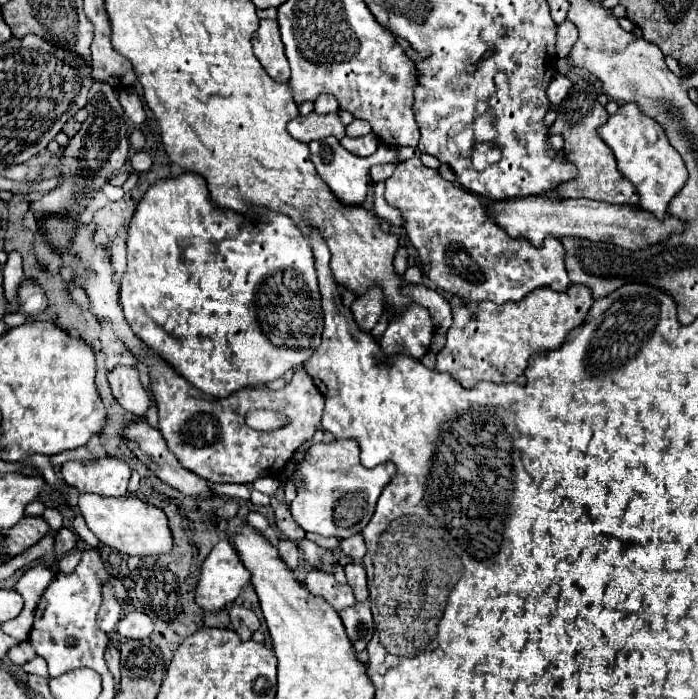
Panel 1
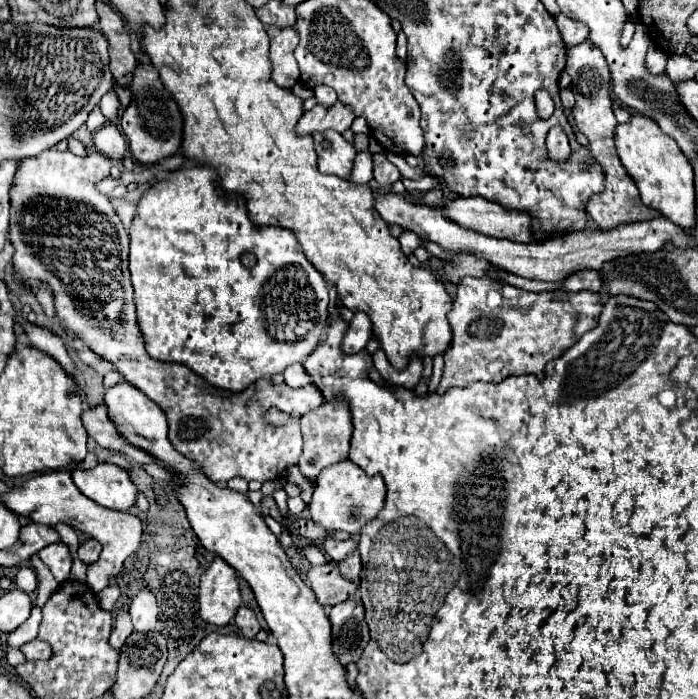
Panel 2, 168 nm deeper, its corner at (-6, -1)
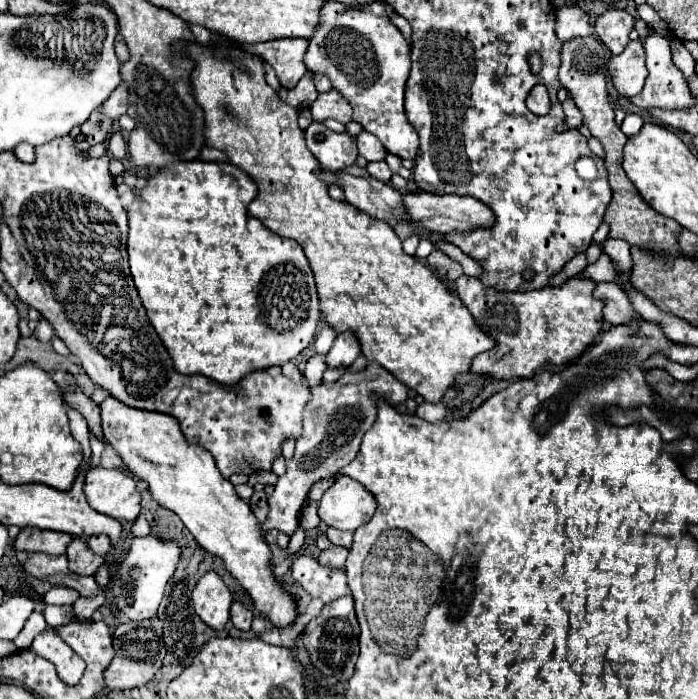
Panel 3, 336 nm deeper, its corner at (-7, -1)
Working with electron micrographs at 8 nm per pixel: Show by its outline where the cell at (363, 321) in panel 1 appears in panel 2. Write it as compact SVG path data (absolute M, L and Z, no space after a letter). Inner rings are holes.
M355 312L351 326L349 326L349 332L345 334L345 340L343 340L343 352L355 354L357 350L363 350L371 336L373 336L371 318L363 312Z

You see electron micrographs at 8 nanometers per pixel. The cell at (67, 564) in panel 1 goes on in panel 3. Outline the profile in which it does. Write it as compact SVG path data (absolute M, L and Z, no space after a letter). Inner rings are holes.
M90 536L88 546L96 550L96 554L108 554L110 552L110 538L108 536Z

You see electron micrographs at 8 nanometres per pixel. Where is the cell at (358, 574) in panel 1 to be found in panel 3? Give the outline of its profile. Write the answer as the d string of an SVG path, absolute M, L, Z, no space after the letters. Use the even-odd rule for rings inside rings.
M330 546L328 550L322 550L318 556L318 562L326 568L344 568L344 562L348 558L348 550L346 548L338 548L338 546Z

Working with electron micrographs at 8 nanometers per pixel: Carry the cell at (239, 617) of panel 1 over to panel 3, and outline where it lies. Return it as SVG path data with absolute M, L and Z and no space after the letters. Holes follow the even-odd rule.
M240 602L232 604L232 608L230 608L230 620L232 620L232 624L238 630L250 630L252 618L254 618L254 614L248 608L244 608Z

